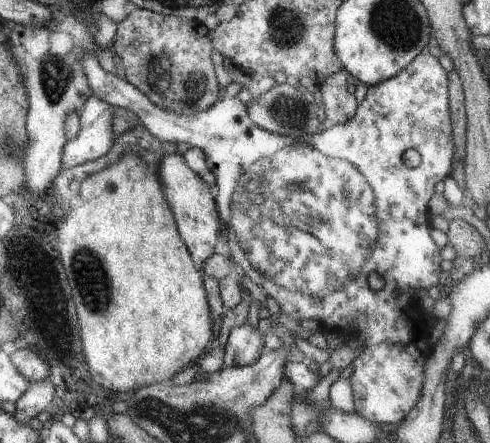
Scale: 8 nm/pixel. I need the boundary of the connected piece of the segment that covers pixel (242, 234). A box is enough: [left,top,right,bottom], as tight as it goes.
[78,51,455,424]

